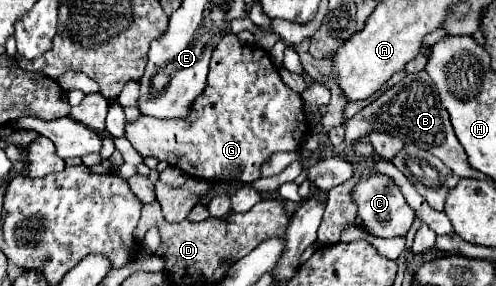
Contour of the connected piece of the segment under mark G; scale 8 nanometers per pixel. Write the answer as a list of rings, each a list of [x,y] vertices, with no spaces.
[[[229,33],[225,35],[219,45],[215,47],[213,51],[213,57],[211,57],[211,69],[209,69],[209,79],[207,79],[207,87],[203,89],[203,93],[193,101],[191,105],[191,111],[187,117],[181,117],[181,119],[153,119],[149,115],[141,115],[135,123],[127,123],[127,131],[125,131],[125,137],[131,141],[131,145],[143,155],[143,157],[155,157],[159,161],[167,161],[169,165],[181,169],[183,173],[191,175],[191,177],[201,177],[201,179],[229,179],[233,177],[235,181],[243,181],[243,183],[249,183],[249,181],[255,181],[261,177],[261,165],[269,161],[269,157],[273,153],[279,153],[279,151],[297,151],[301,149],[301,143],[305,141],[305,137],[309,135],[309,123],[307,123],[307,117],[305,117],[305,111],[303,111],[303,99],[299,93],[295,93],[291,87],[287,87],[281,77],[279,77],[279,71],[277,67],[273,65],[269,53],[261,47],[253,47],[253,45],[243,45],[239,43],[237,35]]]

